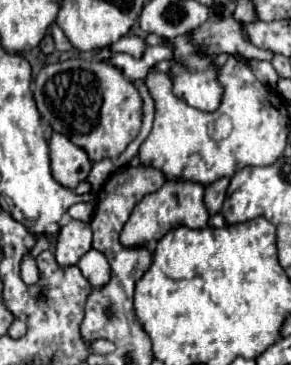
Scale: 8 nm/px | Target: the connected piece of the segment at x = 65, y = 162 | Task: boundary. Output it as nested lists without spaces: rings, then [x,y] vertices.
[[[53,134],[49,142],[49,158],[53,178],[69,190],[75,190],[77,184],[89,176],[91,160],[85,156],[85,150],[77,148],[63,134]]]

